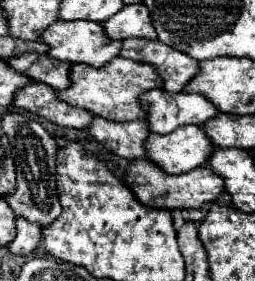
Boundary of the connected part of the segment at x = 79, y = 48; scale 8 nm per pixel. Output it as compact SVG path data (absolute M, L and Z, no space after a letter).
M55 21L41 33L41 41L49 47L49 57L69 63L85 63L91 67L105 65L107 61L117 57L121 49L121 41L109 41L109 37L105 37L103 25L93 21Z

